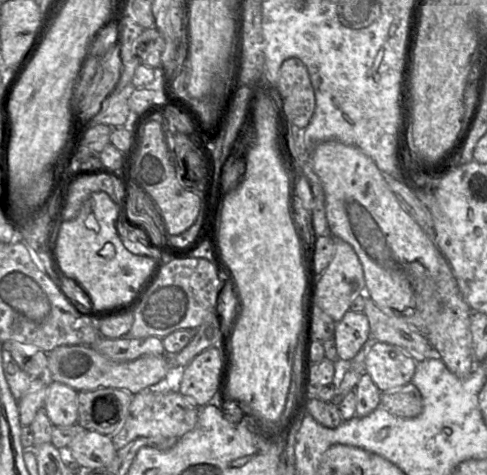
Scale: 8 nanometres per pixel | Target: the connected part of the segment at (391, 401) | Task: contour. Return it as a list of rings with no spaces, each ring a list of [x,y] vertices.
[[[411,382],[381,393],[381,406],[399,418],[415,418],[423,411],[423,398]]]

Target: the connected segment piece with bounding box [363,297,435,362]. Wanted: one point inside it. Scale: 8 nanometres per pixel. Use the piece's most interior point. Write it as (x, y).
(383, 328)

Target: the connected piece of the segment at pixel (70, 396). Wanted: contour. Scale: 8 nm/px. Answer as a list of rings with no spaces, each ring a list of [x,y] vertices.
[[[48,380],[44,410],[53,426],[69,427],[77,423],[77,396],[73,388]]]

